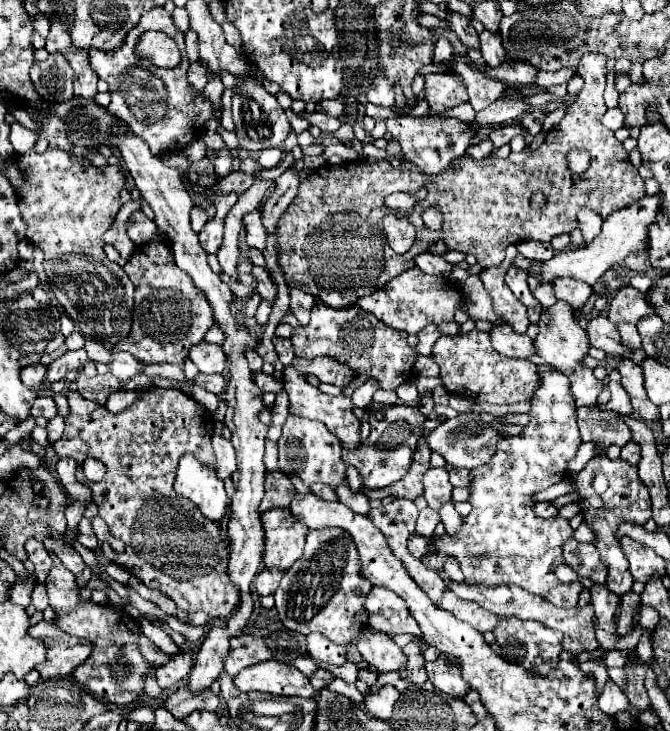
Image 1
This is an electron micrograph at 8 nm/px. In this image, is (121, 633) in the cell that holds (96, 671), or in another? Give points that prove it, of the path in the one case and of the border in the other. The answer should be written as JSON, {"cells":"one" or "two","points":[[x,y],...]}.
{"cells":"one","points":[[97,658]]}

